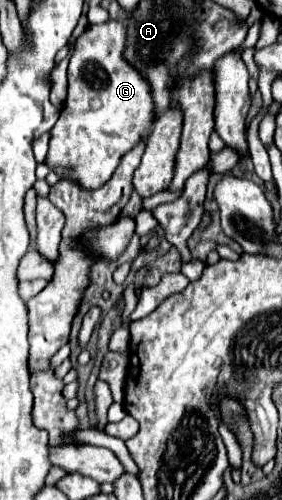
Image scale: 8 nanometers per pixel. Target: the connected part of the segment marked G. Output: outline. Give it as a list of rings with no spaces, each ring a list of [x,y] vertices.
[[[109,19],[105,23],[89,25],[75,41],[75,49],[69,59],[69,69],[67,69],[69,95],[61,109],[59,121],[49,131],[51,139],[49,139],[49,151],[45,163],[61,179],[75,181],[77,185],[81,185],[81,189],[101,187],[113,175],[121,155],[133,149],[139,139],[147,137],[149,127],[155,119],[147,81],[133,67],[129,67],[129,63],[121,57],[123,47],[125,47],[125,27],[123,23]]]

